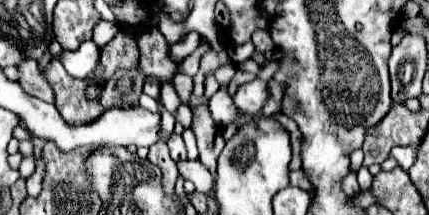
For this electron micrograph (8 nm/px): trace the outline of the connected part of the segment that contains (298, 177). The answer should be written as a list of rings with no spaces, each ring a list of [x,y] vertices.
[[[298,170],[298,172],[290,172],[289,180],[291,186],[304,188],[304,190],[308,190],[310,194],[314,192],[314,186],[312,186],[312,182],[306,178],[306,174],[304,174],[302,170]]]

